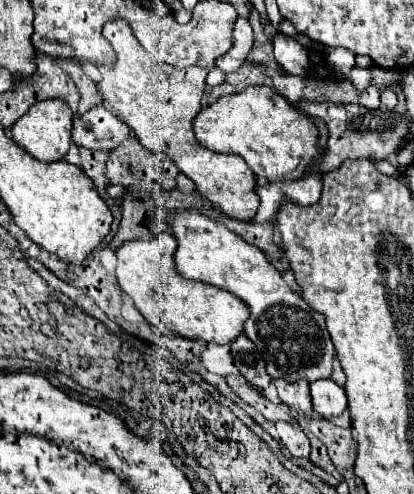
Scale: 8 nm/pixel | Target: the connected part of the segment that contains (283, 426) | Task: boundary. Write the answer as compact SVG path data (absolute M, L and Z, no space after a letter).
M276 422L276 430L280 436L282 448L292 456L292 458L308 458L310 454L310 442L302 428L298 424L290 422Z

